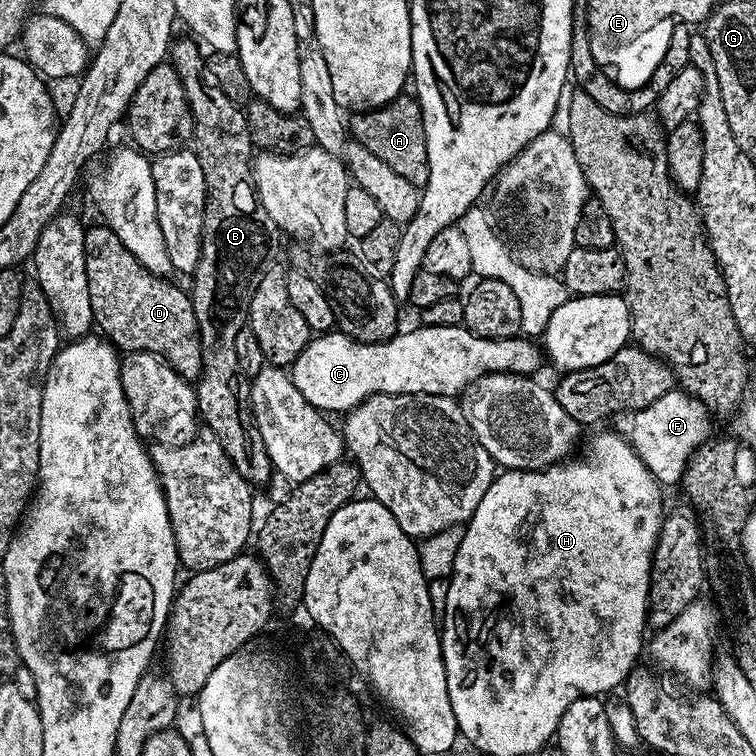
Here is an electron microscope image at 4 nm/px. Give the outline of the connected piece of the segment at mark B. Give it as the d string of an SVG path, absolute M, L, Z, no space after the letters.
M177 39L171 45L170 63L182 82L196 121L194 151L202 166L202 178L206 178L200 257L190 287L202 346L202 374L194 384L196 410L203 427L205 424L205 429L226 450L234 470L242 474L249 486L257 486L274 476L274 469L270 454L266 454L266 442L262 442L252 417L250 384L240 372L234 338L248 324L254 290L258 290L262 274L273 263L272 248L279 246L282 233L261 206L252 183L254 145L245 109L222 94L208 72L201 45L195 39L187 39Z

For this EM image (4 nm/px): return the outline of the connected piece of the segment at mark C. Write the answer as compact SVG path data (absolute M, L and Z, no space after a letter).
M415 326L409 332L397 331L396 335L380 344L363 344L351 340L339 330L317 335L309 339L308 344L298 354L290 366L290 375L294 386L302 390L302 398L319 408L325 414L340 412L347 414L356 408L367 396L378 394L418 394L419 396L459 397L465 388L471 386L478 378L492 372L513 372L519 376L532 376L540 368L542 348L539 343L531 344L520 336L511 336L505 340L491 340L474 334L463 326Z

